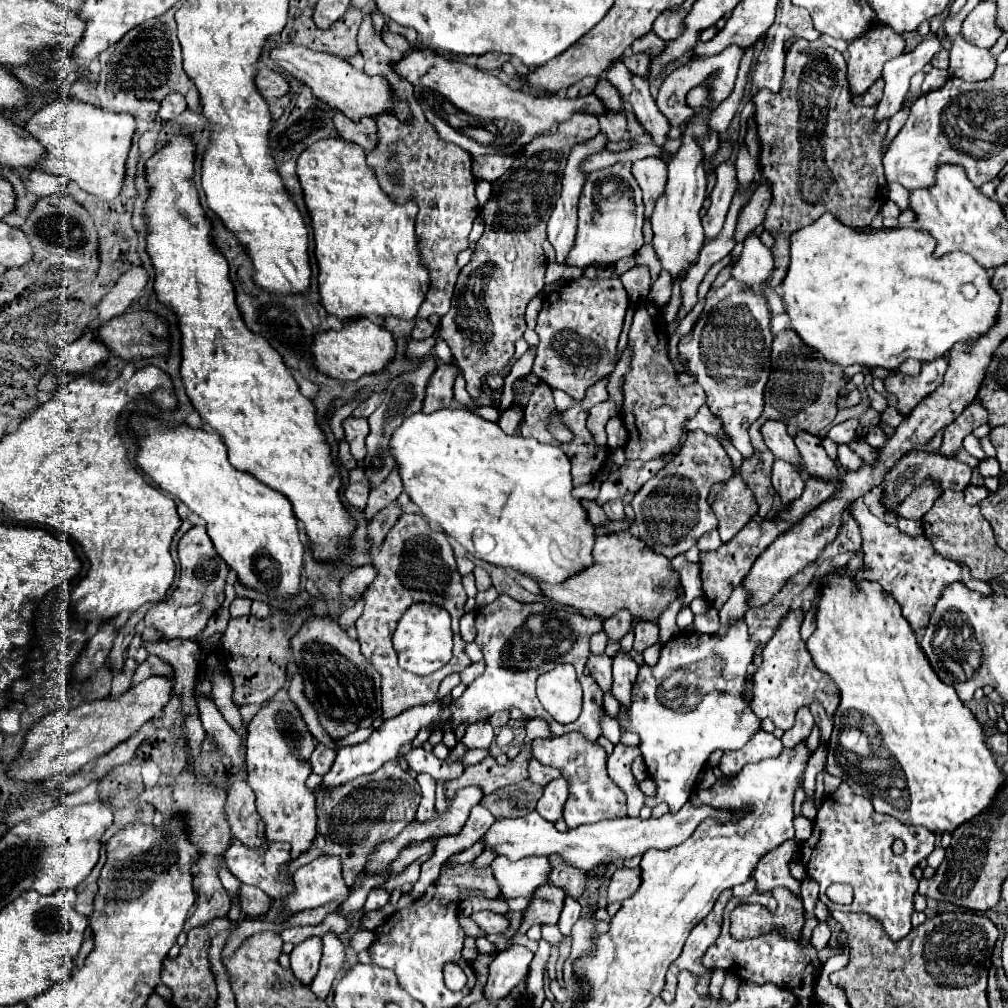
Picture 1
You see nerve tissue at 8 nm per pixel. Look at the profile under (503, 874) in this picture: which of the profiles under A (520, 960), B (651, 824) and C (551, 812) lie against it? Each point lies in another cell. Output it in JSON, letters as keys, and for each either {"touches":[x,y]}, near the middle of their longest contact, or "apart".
{"A":"apart","B":{"touches":[520,858]},"C":"apart"}

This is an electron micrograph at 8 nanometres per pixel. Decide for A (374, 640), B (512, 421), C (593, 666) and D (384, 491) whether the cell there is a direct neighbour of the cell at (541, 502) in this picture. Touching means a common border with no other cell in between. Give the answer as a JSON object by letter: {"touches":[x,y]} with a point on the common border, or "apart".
{"A":{"touches":[433,524]},"B":{"touches":[503,430]},"C":"apart","D":{"touches":[399,477]}}

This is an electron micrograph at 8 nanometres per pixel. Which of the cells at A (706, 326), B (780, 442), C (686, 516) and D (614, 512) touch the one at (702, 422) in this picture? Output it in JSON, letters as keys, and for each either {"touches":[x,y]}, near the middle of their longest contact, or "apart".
{"A":{"touches":[721,421]},"B":"apart","C":{"touches":[705,432]},"D":"apart"}

